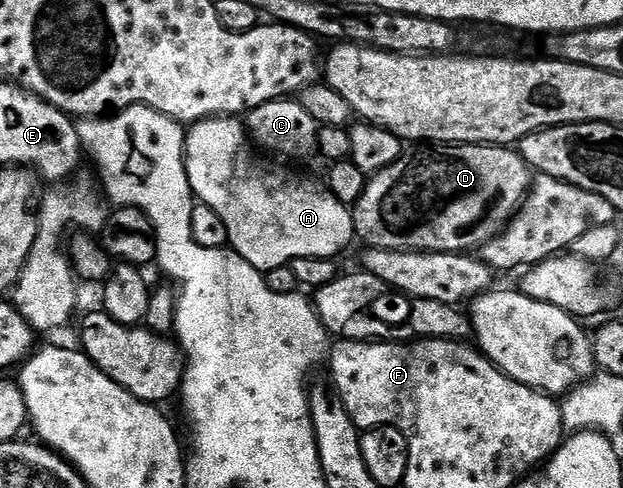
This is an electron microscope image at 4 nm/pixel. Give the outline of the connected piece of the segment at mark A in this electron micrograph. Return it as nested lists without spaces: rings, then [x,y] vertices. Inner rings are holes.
[[[207,117],[205,121],[193,122],[186,134],[186,174],[190,186],[201,204],[212,207],[224,219],[229,248],[259,271],[289,265],[301,257],[337,258],[337,253],[344,252],[356,237],[351,206],[340,203],[321,180],[313,181],[298,173],[273,173],[264,162],[254,158],[253,152],[243,122],[234,117]]]

